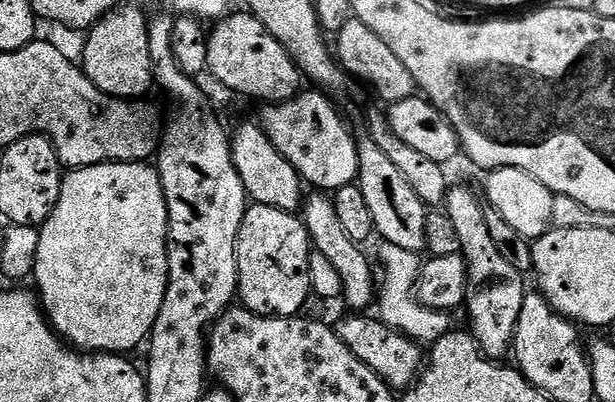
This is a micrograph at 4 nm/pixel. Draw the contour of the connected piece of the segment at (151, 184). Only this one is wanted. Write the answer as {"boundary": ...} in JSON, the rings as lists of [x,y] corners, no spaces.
{"boundary":[[[100,163],[90,167],[78,167],[70,170],[61,180],[59,201],[40,227],[39,253],[35,257],[35,269],[32,278],[37,279],[36,294],[45,312],[45,318],[53,326],[53,330],[61,336],[66,344],[72,345],[82,353],[130,353],[137,346],[144,344],[153,333],[155,317],[159,317],[159,309],[163,305],[163,297],[167,293],[169,280],[169,218],[167,205],[163,197],[163,185],[157,175],[156,166],[143,163]]]}

